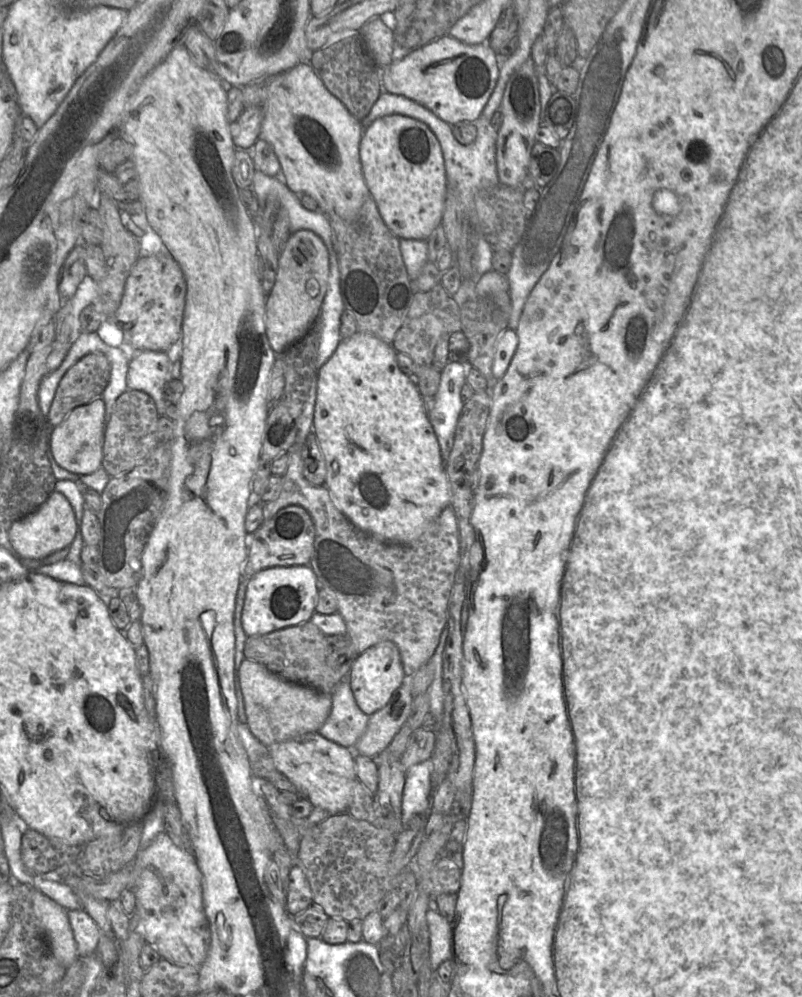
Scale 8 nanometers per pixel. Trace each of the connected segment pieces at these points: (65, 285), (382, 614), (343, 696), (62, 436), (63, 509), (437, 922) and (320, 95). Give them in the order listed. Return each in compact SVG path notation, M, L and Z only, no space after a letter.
M76 245L66 257L58 277L58 290L64 301L69 301L87 275L82 245Z
M295 444L289 451L289 465L288 469L283 476L283 486L280 495L277 499L270 502L263 503L263 517L264 520L271 519L280 509L289 505L299 505L306 509L311 515L314 525L315 525L315 540L314 540L314 551L310 560L310 567L314 571L319 588L328 589L335 597L337 602L338 614L342 616L345 621L347 634L352 639L355 649L358 654L362 654L367 649L378 644L382 641L391 641L399 649L401 662L403 670L406 677L412 677L417 670L424 664L428 663L432 658L437 645L440 640L440 635L445 626L447 626L447 610L448 602L451 594L453 584L456 580L457 574L461 569L461 557L460 557L460 547L459 547L459 529L456 514L453 508L448 505L446 506L440 514L434 519L426 530L415 540L409 543L393 543L382 540L375 537L367 532L360 530L356 525L354 525L335 505L332 495L325 485L316 486L311 484L303 475L303 461L302 461L302 448L303 444Z
M350 671L335 689L331 700L331 712L318 733L353 750L366 731L369 716L364 714L355 702L350 684Z
M102 398L74 408L50 434L50 450L59 466L77 475L88 475L102 465L106 409Z
M53 491L39 508L14 522L8 530L14 554L18 558L26 559L42 559L62 548L69 547L75 535L75 512L68 499L58 491Z
M427 910L426 919L430 939L430 961L433 970L451 959L451 925L439 912Z
M299 63L280 73L270 86L267 100L261 105L264 111L260 138L267 141L281 165L281 177L295 193L313 197L324 213L335 213L344 220L352 220L370 197L360 160L360 142L364 128L325 87L310 63Z

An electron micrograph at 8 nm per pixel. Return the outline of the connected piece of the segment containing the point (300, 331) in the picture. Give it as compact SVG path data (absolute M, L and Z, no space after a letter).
M310 230L290 235L279 255L276 281L265 302L266 335L276 355L305 337L314 326L327 291L329 270L327 248L318 235Z

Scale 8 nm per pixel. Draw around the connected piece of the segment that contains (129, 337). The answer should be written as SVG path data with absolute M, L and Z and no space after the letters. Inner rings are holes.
M170 255L140 257L126 279L121 303L114 319L122 330L124 340L139 351L167 351L182 334L187 286L179 264Z

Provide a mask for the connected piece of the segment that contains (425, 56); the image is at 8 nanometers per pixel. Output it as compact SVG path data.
M447 35L407 52L380 71L382 91L412 99L454 125L480 117L497 82L498 54L485 43L465 44Z

